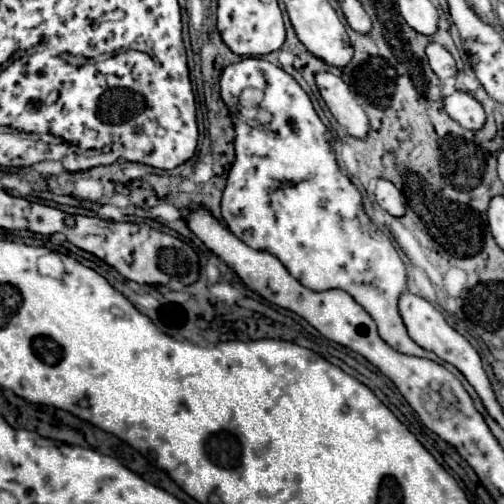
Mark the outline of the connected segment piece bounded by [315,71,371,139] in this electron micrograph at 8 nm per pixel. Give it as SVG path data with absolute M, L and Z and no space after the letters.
M317 73L317 87L321 91L321 97L325 99L331 115L337 119L337 123L353 137L365 139L371 131L369 119L363 111L363 107L357 103L349 87L341 81L341 77L335 77L331 73Z

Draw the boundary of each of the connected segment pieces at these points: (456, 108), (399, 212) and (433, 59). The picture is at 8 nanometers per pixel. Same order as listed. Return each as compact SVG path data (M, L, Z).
M453 91L451 95L447 95L445 109L461 127L471 131L479 131L487 119L483 105L463 91Z
M379 179L379 181L377 181L375 199L377 199L377 203L379 203L387 213L391 213L393 217L403 217L403 215L405 215L403 195L401 195L401 191L399 191L391 181L385 181L385 179Z
M431 43L427 47L427 57L429 57L429 65L431 69L437 73L439 79L449 79L449 77L455 77L457 75L457 65L455 65L455 59L451 57L451 53L441 47L439 43Z

